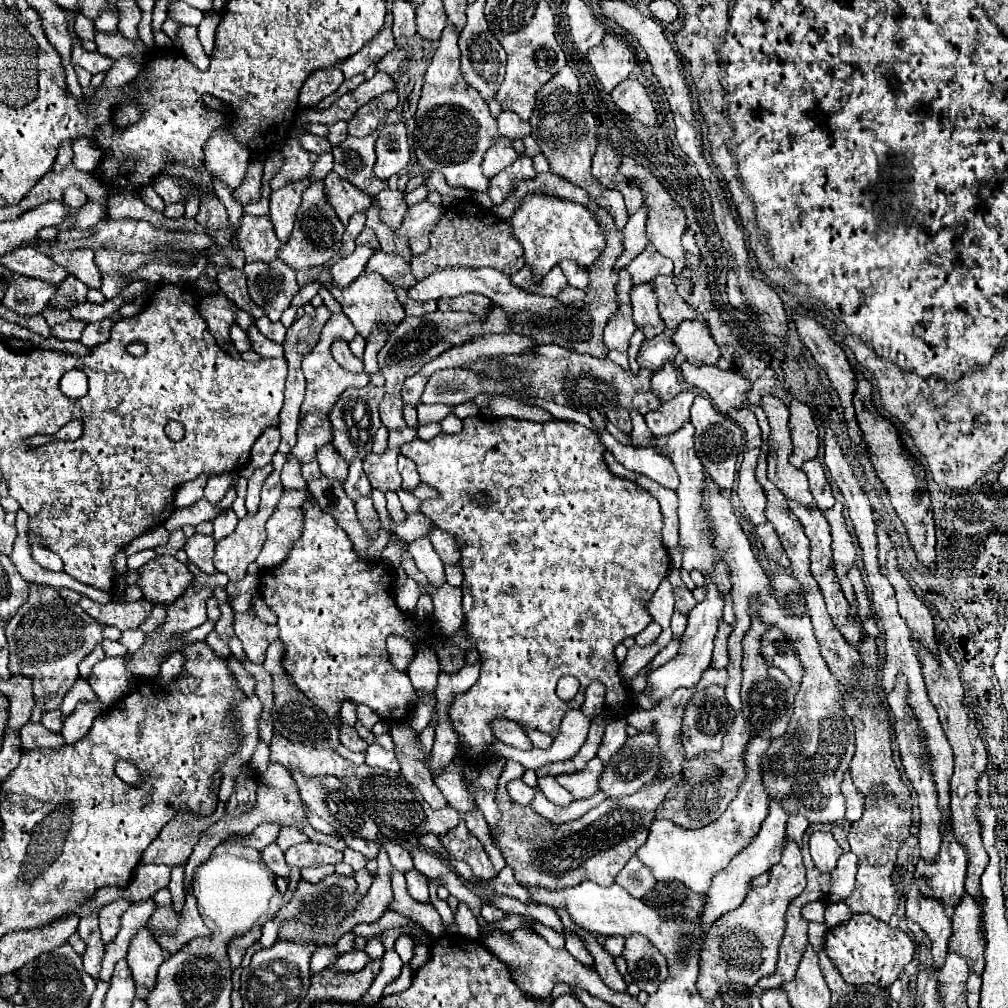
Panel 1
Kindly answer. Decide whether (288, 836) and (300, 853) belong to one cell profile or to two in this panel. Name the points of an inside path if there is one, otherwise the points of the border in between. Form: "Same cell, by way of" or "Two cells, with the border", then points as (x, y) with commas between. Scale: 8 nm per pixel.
Two cells, with the border (284, 853), (289, 848), (291, 848), (291, 846), (308, 841)

